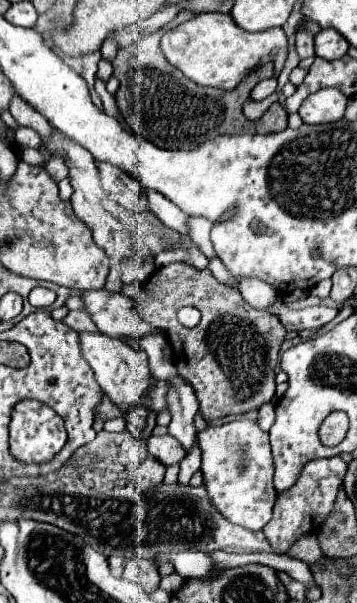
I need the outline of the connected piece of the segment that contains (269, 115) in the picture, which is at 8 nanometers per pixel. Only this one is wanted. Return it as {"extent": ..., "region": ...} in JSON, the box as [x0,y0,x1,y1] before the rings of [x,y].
{"extent":[112,21,288,149],"region":[[[174,21],[148,35],[144,41],[118,51],[116,59],[112,61],[114,77],[120,81],[116,103],[124,121],[136,135],[146,137],[150,143],[162,149],[196,149],[216,135],[232,135],[244,131],[276,133],[286,129],[288,113],[280,107],[280,103],[270,105],[270,109],[258,121],[248,121],[242,115],[242,103],[250,97],[254,85],[262,79],[274,77],[272,63],[248,73],[244,77],[244,83],[240,83],[240,87],[232,91],[196,85],[188,77],[184,77],[182,71],[172,67],[160,51],[160,37],[170,27],[174,27]]]}

